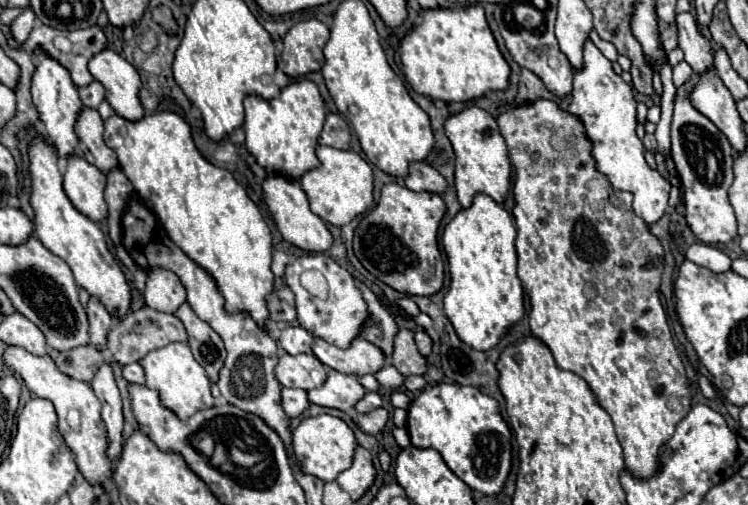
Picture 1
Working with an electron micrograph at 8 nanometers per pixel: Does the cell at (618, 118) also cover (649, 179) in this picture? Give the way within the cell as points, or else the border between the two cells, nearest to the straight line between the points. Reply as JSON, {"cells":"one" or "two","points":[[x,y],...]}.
{"cells":"one","points":[[619,152]]}

